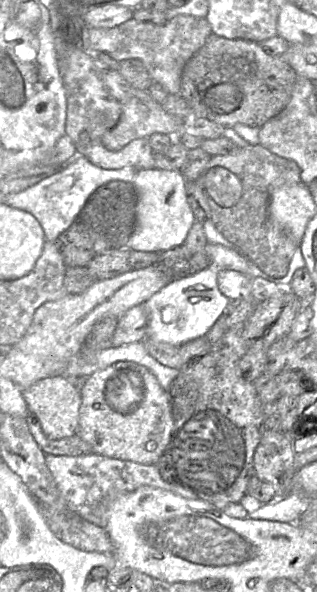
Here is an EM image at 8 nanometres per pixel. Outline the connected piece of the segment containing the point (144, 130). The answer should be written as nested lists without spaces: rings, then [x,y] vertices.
[[[134,90],[132,96],[122,103],[122,112],[117,125],[102,137],[103,145],[109,150],[119,150],[132,140],[148,138],[151,134],[161,133],[172,136],[183,132],[184,119],[167,113],[147,91]]]

